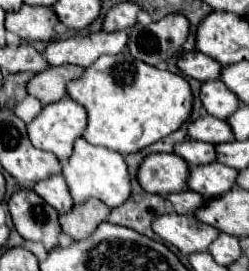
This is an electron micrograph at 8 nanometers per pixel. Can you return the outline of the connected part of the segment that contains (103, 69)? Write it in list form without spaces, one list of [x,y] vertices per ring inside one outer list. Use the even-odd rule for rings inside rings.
[[[122,51],[120,55],[102,55],[92,67],[84,71],[80,79],[68,83],[68,95],[88,111],[88,127],[84,131],[84,139],[92,145],[102,145],[122,155],[138,153],[162,137],[168,137],[170,133],[178,131],[192,115],[192,91],[188,81],[182,75],[146,65],[134,59],[128,51]]]

